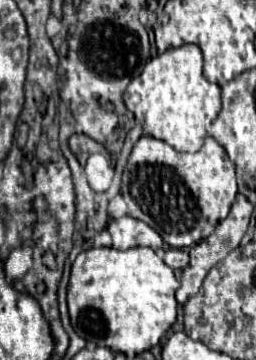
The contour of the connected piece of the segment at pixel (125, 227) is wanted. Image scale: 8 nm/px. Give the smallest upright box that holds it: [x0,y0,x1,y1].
[107,215,163,249]

